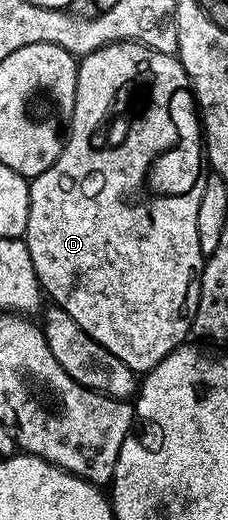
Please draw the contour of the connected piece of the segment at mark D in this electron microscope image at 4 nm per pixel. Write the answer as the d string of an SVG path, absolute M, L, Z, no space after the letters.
M109 43L106 47L82 56L78 60L77 97L69 130L65 135L63 151L57 161L45 173L30 180L29 221L25 242L29 257L33 257L33 269L39 278L39 286L49 296L54 306L65 309L89 337L93 337L109 353L121 357L136 373L146 373L159 364L171 351L176 351L183 339L193 331L195 310L199 304L199 278L203 275L205 256L197 241L197 208L201 206L201 193L209 174L205 166L205 140L201 130L201 116L197 110L191 82L175 55L166 55L141 43Z

